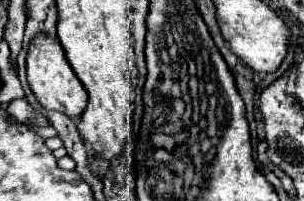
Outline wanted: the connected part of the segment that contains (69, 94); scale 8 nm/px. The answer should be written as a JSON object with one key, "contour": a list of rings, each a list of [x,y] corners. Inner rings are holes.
{"contour":[[[39,34],[33,40],[33,46],[27,52],[27,80],[29,80],[29,86],[31,86],[33,94],[35,94],[35,98],[39,100],[39,104],[45,110],[57,110],[57,112],[65,114],[67,118],[75,120],[87,108],[89,94],[83,88],[77,74],[73,72],[71,64],[67,62],[65,52],[63,52],[63,48],[61,48],[61,44],[57,40],[51,40],[51,38],[43,36],[43,34]]]}

